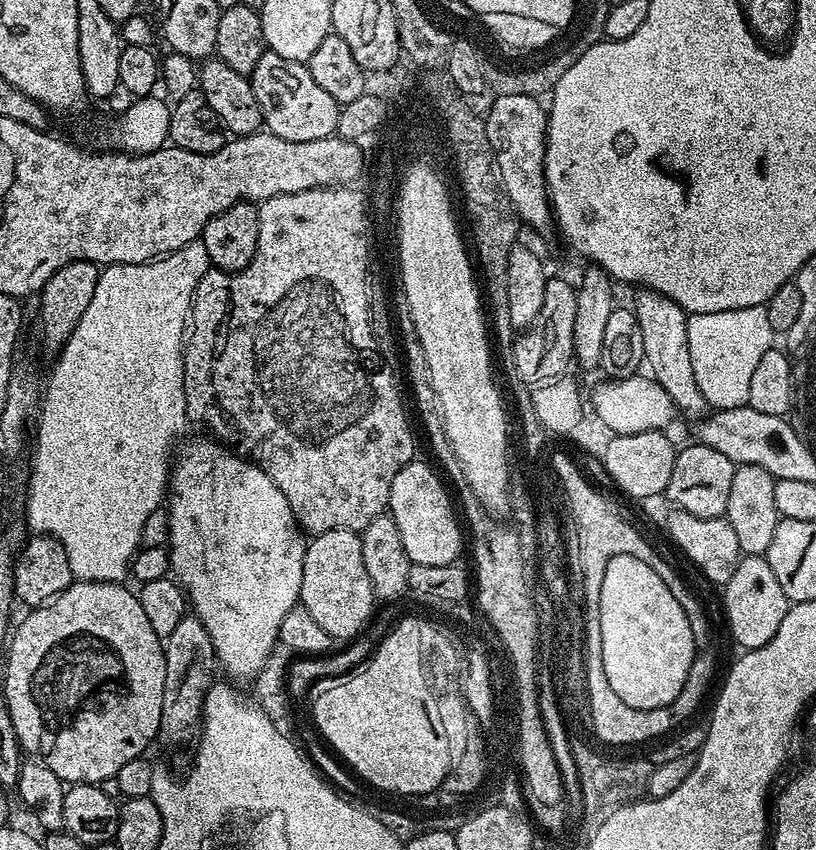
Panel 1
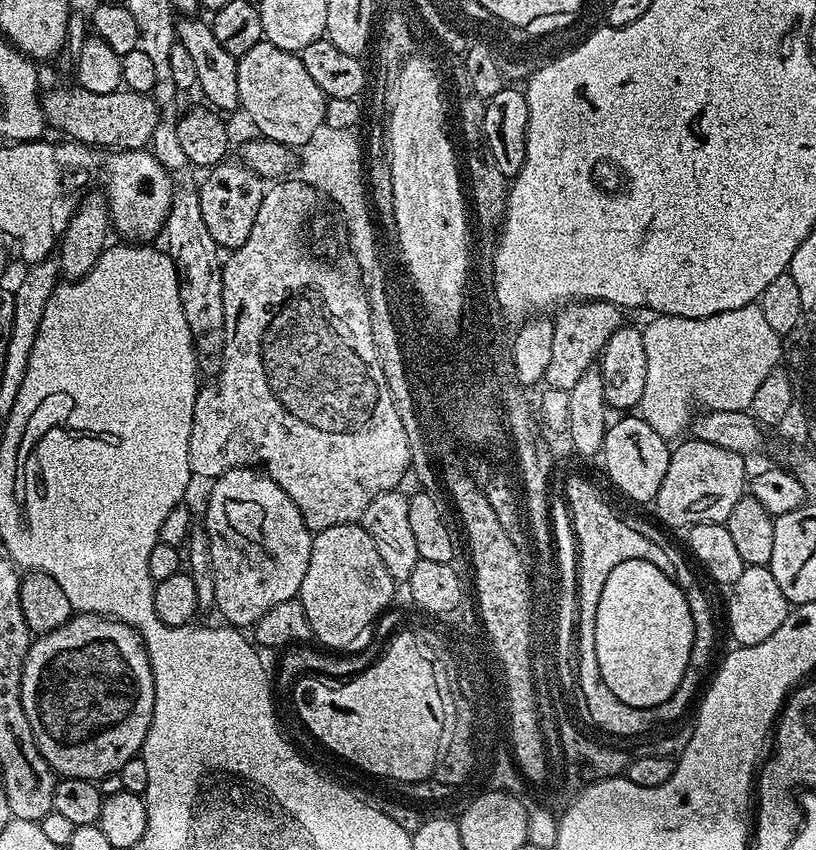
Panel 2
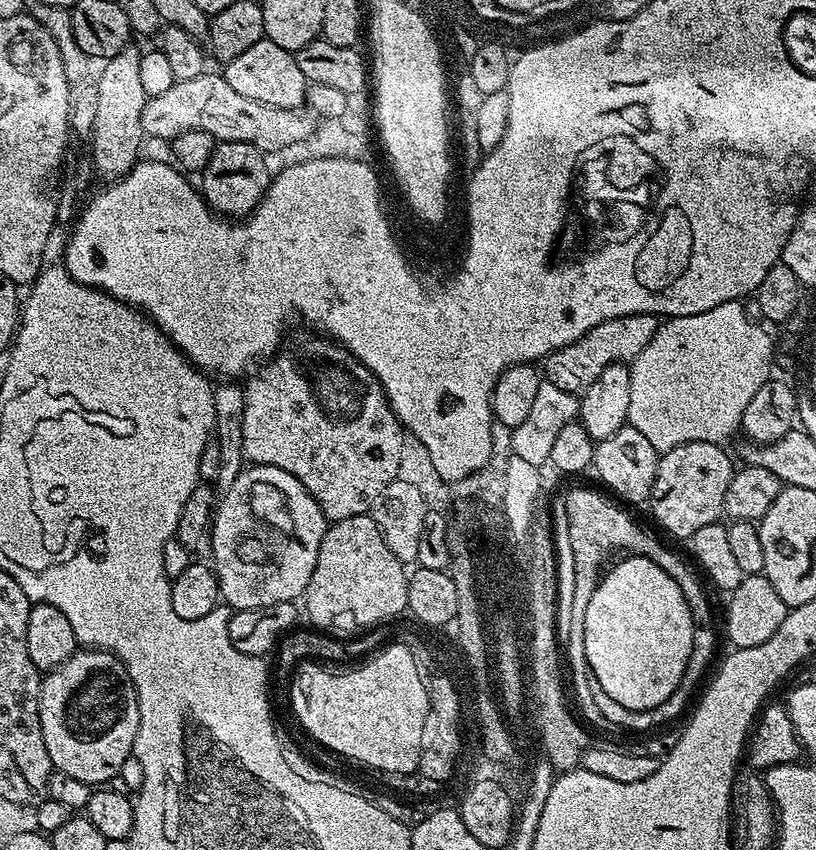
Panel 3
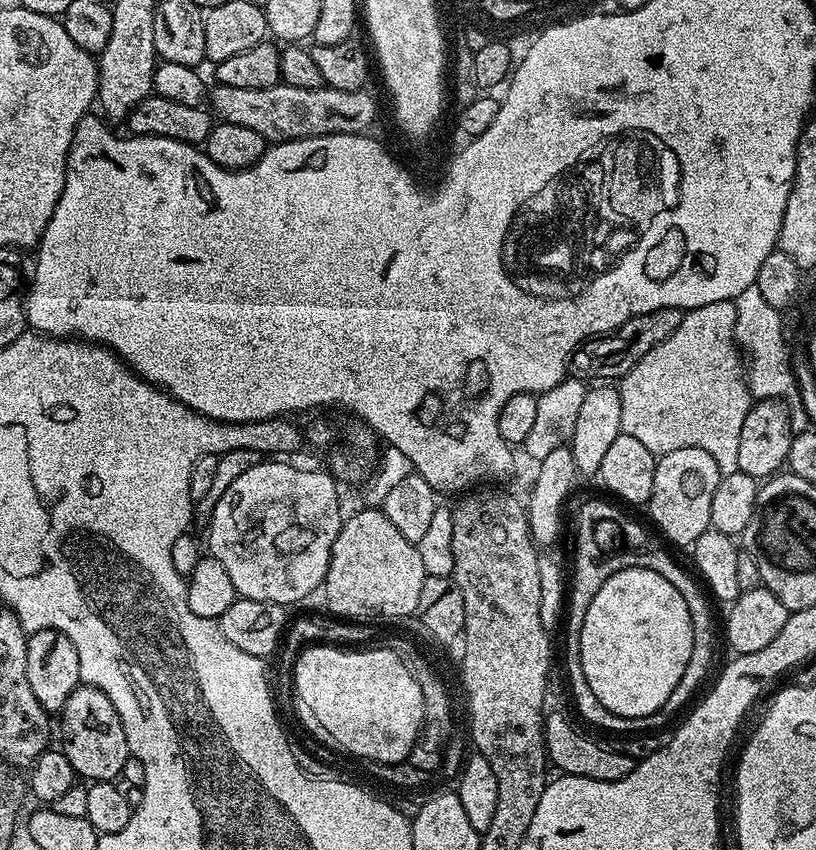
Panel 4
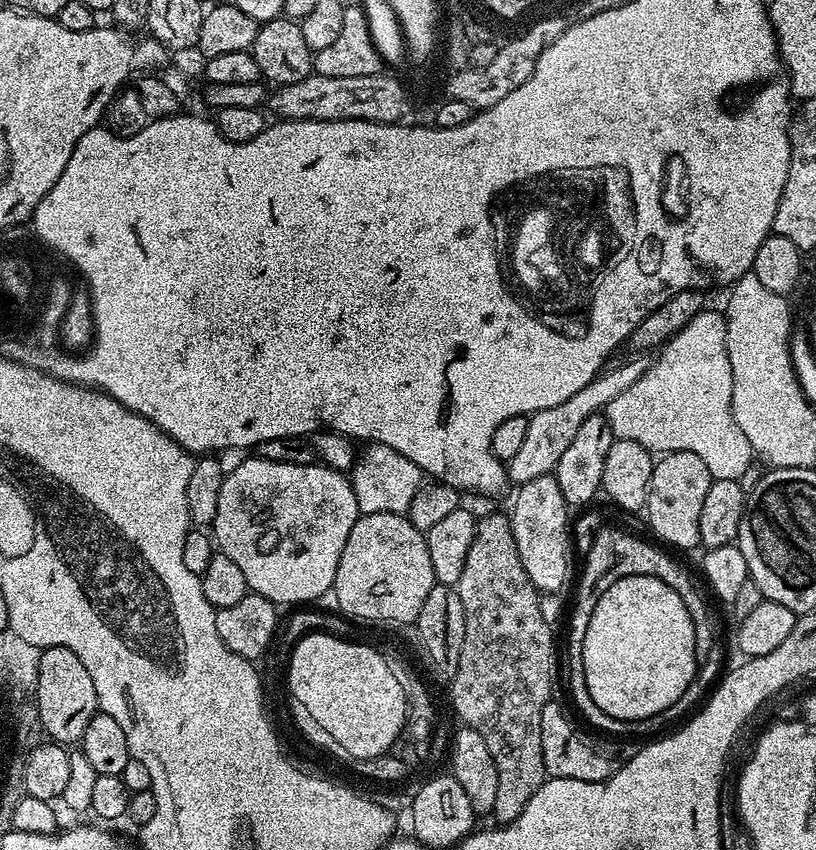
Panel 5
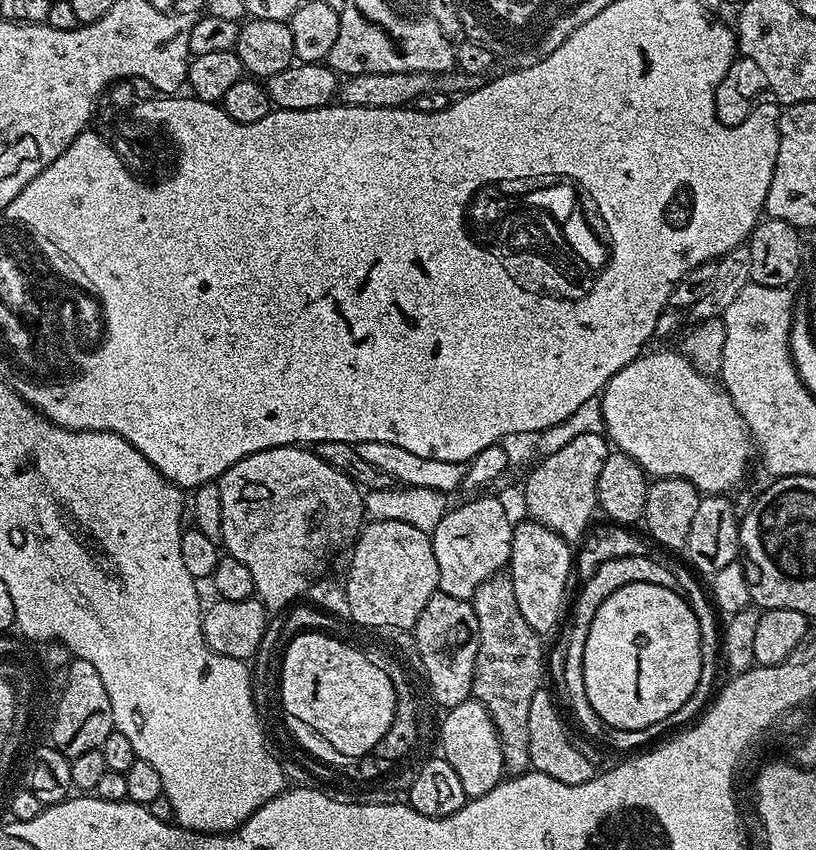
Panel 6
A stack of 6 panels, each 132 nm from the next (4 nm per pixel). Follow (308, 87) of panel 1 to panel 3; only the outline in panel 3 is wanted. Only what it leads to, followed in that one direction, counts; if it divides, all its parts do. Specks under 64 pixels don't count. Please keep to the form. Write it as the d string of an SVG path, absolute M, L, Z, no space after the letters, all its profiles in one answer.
M267 38L254 42L250 50L227 61L223 65L222 75L233 90L238 90L238 94L243 94L245 98L254 98L254 102L266 102L279 108L302 108L308 99L308 79L302 70L298 70L295 55Z

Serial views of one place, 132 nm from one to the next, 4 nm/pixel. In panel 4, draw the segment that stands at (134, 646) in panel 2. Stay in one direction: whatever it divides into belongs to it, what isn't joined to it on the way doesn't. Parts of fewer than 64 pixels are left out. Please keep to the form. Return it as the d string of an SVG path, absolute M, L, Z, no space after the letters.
M81 686L70 694L62 713L64 719L64 744L62 750L70 758L77 777L88 782L98 780L115 781L121 775L129 758L126 730L114 710L114 702L102 694L102 690Z

